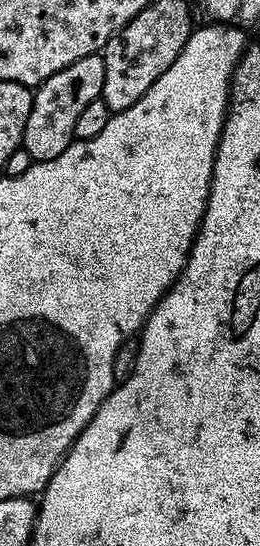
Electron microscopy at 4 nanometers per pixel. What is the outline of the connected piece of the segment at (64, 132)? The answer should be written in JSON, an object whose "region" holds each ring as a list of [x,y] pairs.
{"region":[[[91,54],[66,68],[62,72],[54,72],[42,85],[35,87],[32,95],[30,116],[26,120],[22,148],[30,152],[33,162],[54,160],[66,152],[66,148],[74,139],[74,123],[85,110],[86,104],[100,97],[104,83],[104,60],[100,54]]]}

